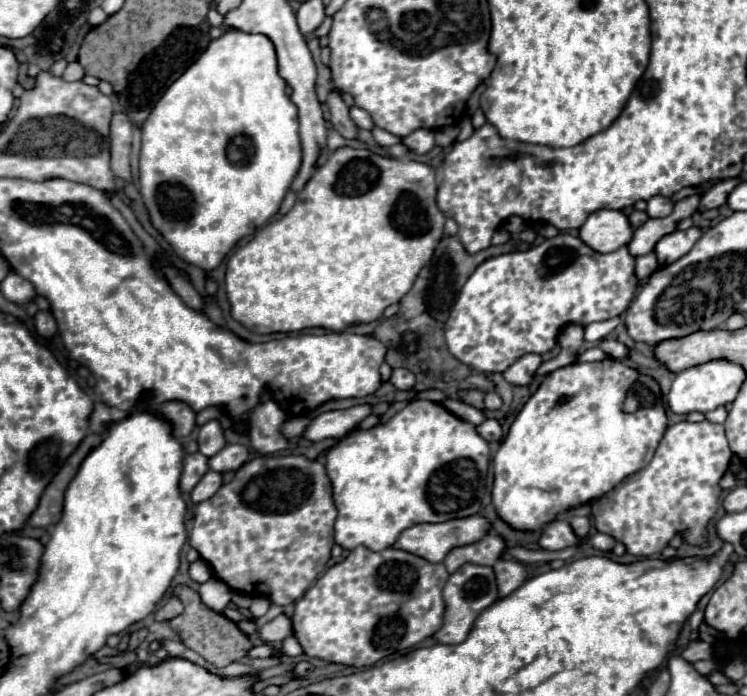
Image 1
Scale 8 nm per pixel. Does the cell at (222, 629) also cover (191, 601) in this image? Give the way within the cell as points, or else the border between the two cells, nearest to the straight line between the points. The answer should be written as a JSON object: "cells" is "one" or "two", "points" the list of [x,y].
{"cells":"one","points":[[207,615]]}

